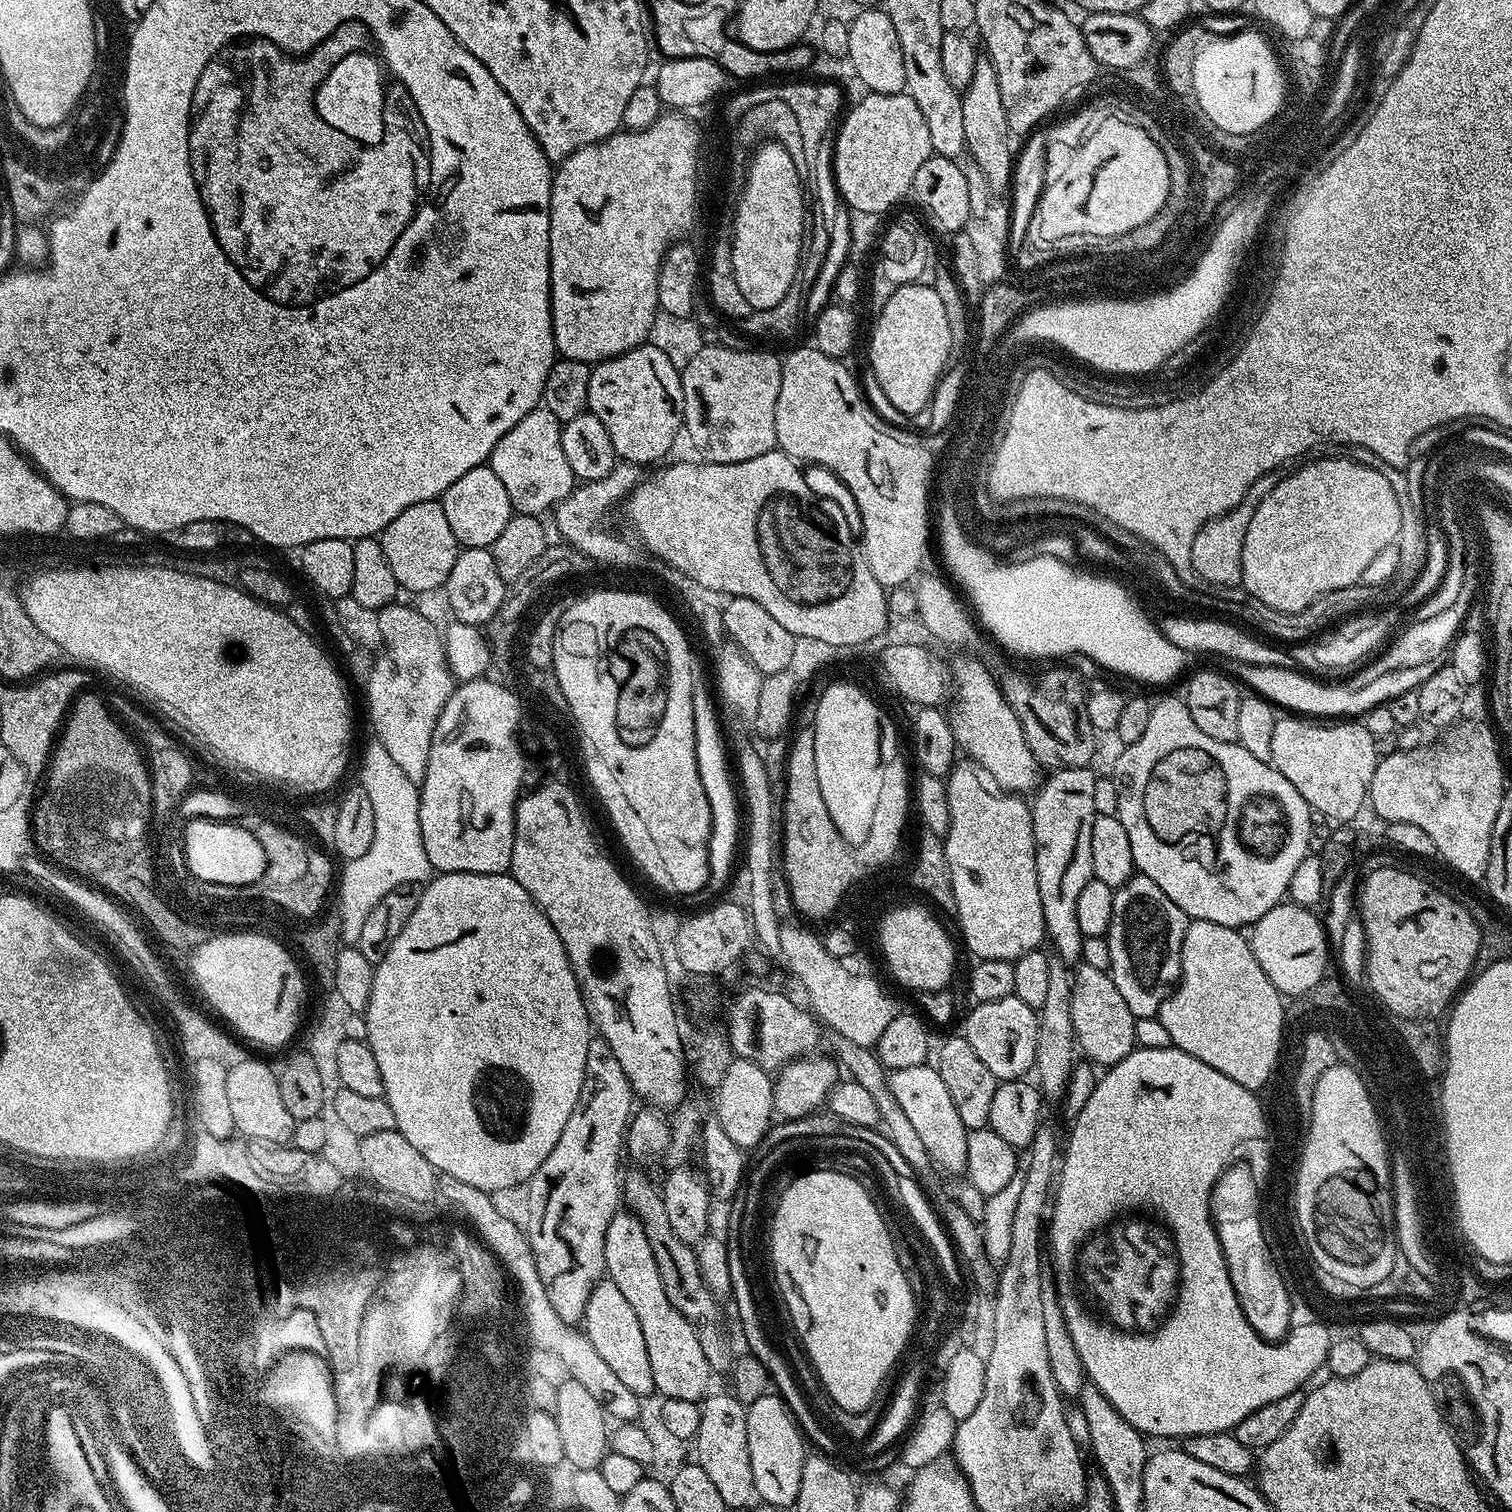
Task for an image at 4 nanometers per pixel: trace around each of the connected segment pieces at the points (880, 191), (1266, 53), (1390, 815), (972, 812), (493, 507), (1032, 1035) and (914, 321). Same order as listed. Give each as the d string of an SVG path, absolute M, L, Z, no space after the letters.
M869 92L866 98L855 101L851 107L847 109L843 119L839 121L836 134L836 150L832 157L832 170L836 174L836 190L838 195L851 210L866 210L884 214L887 213L887 208L894 207L903 196L907 197L909 193L911 193L914 174L918 174L918 170L922 167L922 162L926 162L934 154L931 146L929 127L926 126L926 121L921 111L918 110L918 106L915 105L914 99L904 92L899 92L898 94Z
M1240 32L1237 36L1224 36L1221 40L1211 40L1201 44L1198 58L1194 58L1194 92L1210 122L1214 122L1230 134L1244 134L1248 126L1261 124L1267 116L1272 116L1272 111L1280 104L1281 87L1286 81L1286 75L1280 69L1271 46L1266 41L1260 40L1256 32Z
M1464 718L1451 728L1443 729L1433 744L1424 744L1421 748L1405 747L1381 759L1368 787L1367 799L1370 808L1372 804L1384 822L1411 822L1413 826L1426 830L1436 847L1436 856L1444 859L1458 875L1477 882L1483 881L1486 874L1494 818L1498 818L1498 806L1502 806L1506 791L1504 764L1500 761L1500 748L1496 745L1497 733L1489 728L1480 720Z
M957 763L946 777L950 826L943 836L943 844L953 888L954 914L960 923L964 944L973 952L976 960L1015 962L1022 954L1037 951L1046 940L1042 898L1038 894L1032 810L1023 795L993 790L975 767L963 763Z
M481 466L474 470L466 470L458 482L454 482L439 497L442 510L446 510L446 522L450 525L457 545L461 549L487 548L502 534L506 522L513 516L510 494L506 494L506 486L502 486L498 474L494 474L491 466Z
M1015 994L998 998L998 1002L976 1004L964 1020L962 1034L970 1047L982 1058L982 1063L996 1076L997 1081L1018 1080L1033 1071L1038 1046L1040 1017L1037 1009L1026 1006Z
M913 282L897 286L891 294L886 306L875 313L876 325L872 328L872 341L868 344L867 363L872 364L874 375L878 378L878 385L882 388L884 399L889 400L902 412L903 415L913 418L921 410L933 402L938 387L933 380L938 379L936 372L940 372L940 364L944 362L945 353L951 352L948 346L950 327L946 318L945 307L935 293L933 285L926 282Z

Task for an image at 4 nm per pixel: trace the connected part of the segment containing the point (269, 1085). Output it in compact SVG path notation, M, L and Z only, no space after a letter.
M242 1058L236 1066L228 1069L226 1074L226 1099L230 1102L236 1132L241 1137L248 1137L271 1146L284 1146L291 1141L294 1121L282 1103L278 1078L270 1065L263 1064L260 1060Z

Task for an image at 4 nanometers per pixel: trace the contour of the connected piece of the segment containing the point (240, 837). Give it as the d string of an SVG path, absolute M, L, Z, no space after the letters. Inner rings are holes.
M191 819L186 838L186 850L192 856L194 874L206 883L247 885L261 879L266 866L262 846L254 831L236 822Z

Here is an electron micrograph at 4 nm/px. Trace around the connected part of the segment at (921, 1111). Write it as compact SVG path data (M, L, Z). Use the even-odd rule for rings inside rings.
M925 1062L918 1066L889 1071L887 1075L894 1097L898 1098L903 1113L922 1138L924 1147L932 1156L933 1164L945 1173L963 1173L966 1166L966 1138L970 1130L964 1125L962 1117L954 1107L950 1090L946 1090L946 1082L942 1082L942 1074L938 1074L938 1070L931 1063Z

